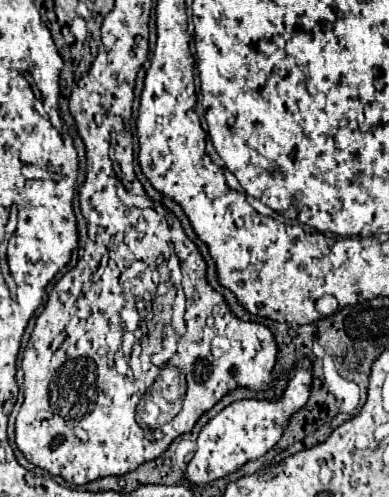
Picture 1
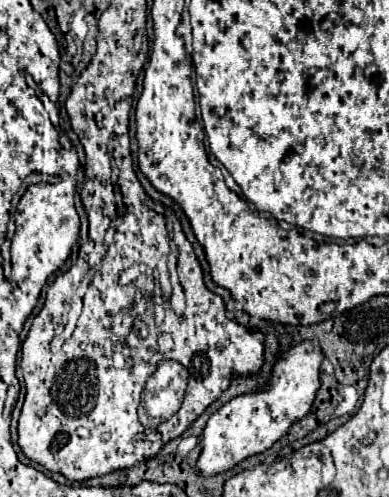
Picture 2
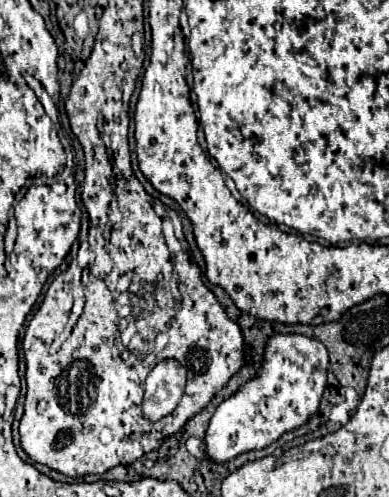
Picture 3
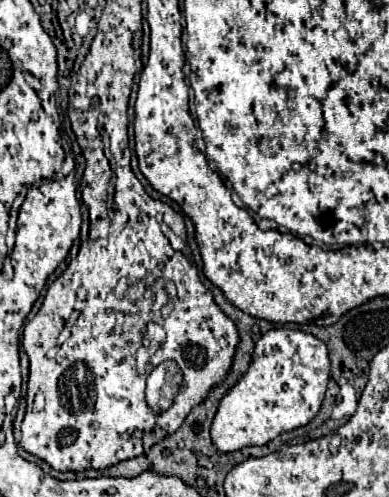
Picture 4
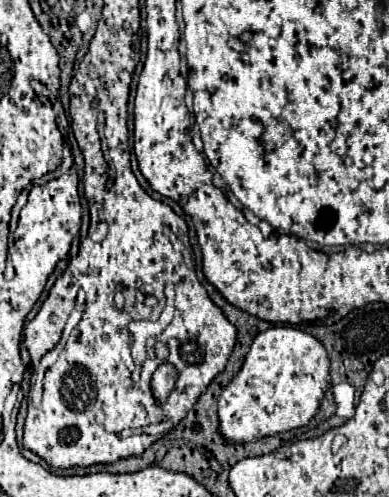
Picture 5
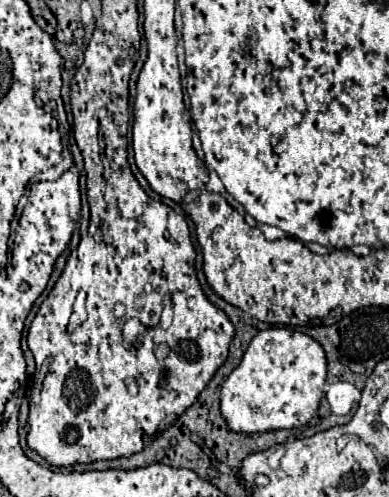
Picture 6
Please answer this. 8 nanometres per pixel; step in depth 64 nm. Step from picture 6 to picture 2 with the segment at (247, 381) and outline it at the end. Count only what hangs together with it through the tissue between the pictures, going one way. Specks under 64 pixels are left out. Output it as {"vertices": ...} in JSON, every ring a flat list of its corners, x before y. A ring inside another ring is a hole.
{"vertices":[[300,342,290,350,282,352,282,358,274,366,274,374,282,374,282,378,274,376,268,390,258,394,244,394,226,402,204,426,201,436,202,450,197,461,197,468,203,475,213,476,232,469,248,456,262,454,276,440,280,440,286,430,310,410,310,396,306,388,320,386,320,368,324,354,318,344]]}

